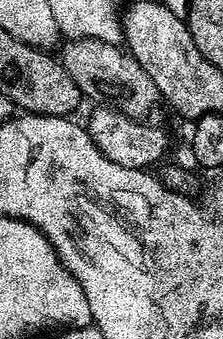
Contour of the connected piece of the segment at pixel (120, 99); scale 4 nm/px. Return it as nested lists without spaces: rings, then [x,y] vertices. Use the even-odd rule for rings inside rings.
[[[71,39],[62,44],[63,68],[77,81],[80,96],[100,95],[100,100],[116,107],[130,119],[146,120],[155,111],[155,103],[160,102],[157,85],[149,78],[149,73],[141,69],[141,65],[132,57],[130,51],[114,43],[106,43],[100,39]]]

